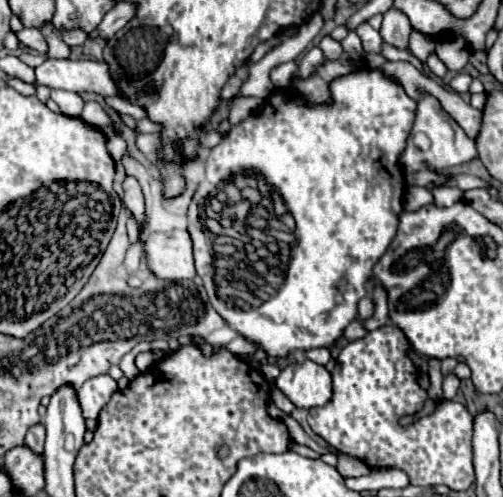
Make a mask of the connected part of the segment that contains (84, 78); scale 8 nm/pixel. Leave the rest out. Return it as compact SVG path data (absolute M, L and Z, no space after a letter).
M47 58L35 68L35 84L73 92L95 92L99 96L117 96L117 86L109 76L107 64L95 60Z

